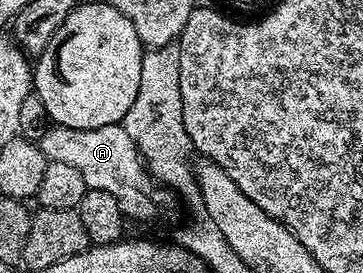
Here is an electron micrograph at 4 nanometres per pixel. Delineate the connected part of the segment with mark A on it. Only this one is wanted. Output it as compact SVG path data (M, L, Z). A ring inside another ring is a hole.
M123 124L94 127L93 129L75 129L52 125L38 142L40 150L48 162L67 163L82 174L82 179L90 189L107 191L118 199L125 218L136 221L156 221L159 217L168 217L178 205L178 197L167 185L160 184L144 167L144 161L136 149L134 139L126 135Z

